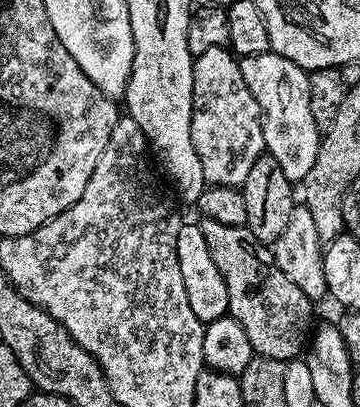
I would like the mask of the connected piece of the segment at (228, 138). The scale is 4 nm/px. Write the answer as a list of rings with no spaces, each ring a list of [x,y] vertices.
[[[225,45],[210,46],[194,58],[192,80],[192,144],[200,156],[207,186],[241,188],[252,172],[252,164],[263,157],[266,145],[262,131],[262,109],[244,84],[239,59]]]

